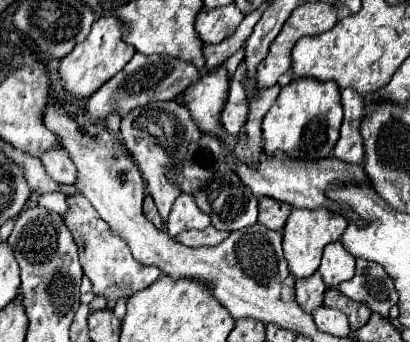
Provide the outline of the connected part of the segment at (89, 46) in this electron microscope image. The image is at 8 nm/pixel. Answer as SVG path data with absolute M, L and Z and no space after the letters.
M103 17L103 19L97 19L93 23L93 29L87 37L87 41L75 45L75 49L61 61L59 65L59 79L61 79L61 85L63 89L77 97L77 99L83 99L83 97L89 97L93 95L105 81L109 81L115 73L119 73L129 61L131 57L135 55L135 49L131 49L131 45L127 45L123 39L121 39L121 25L119 25L119 19L117 17Z

